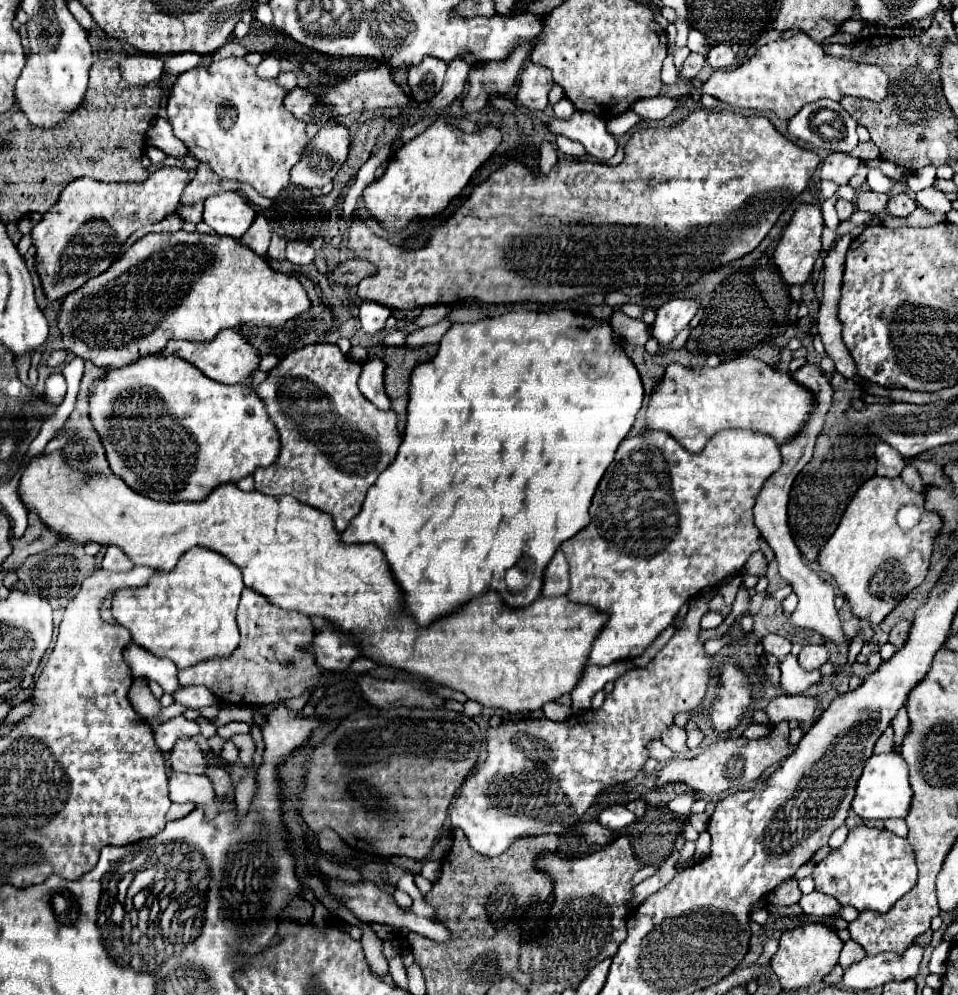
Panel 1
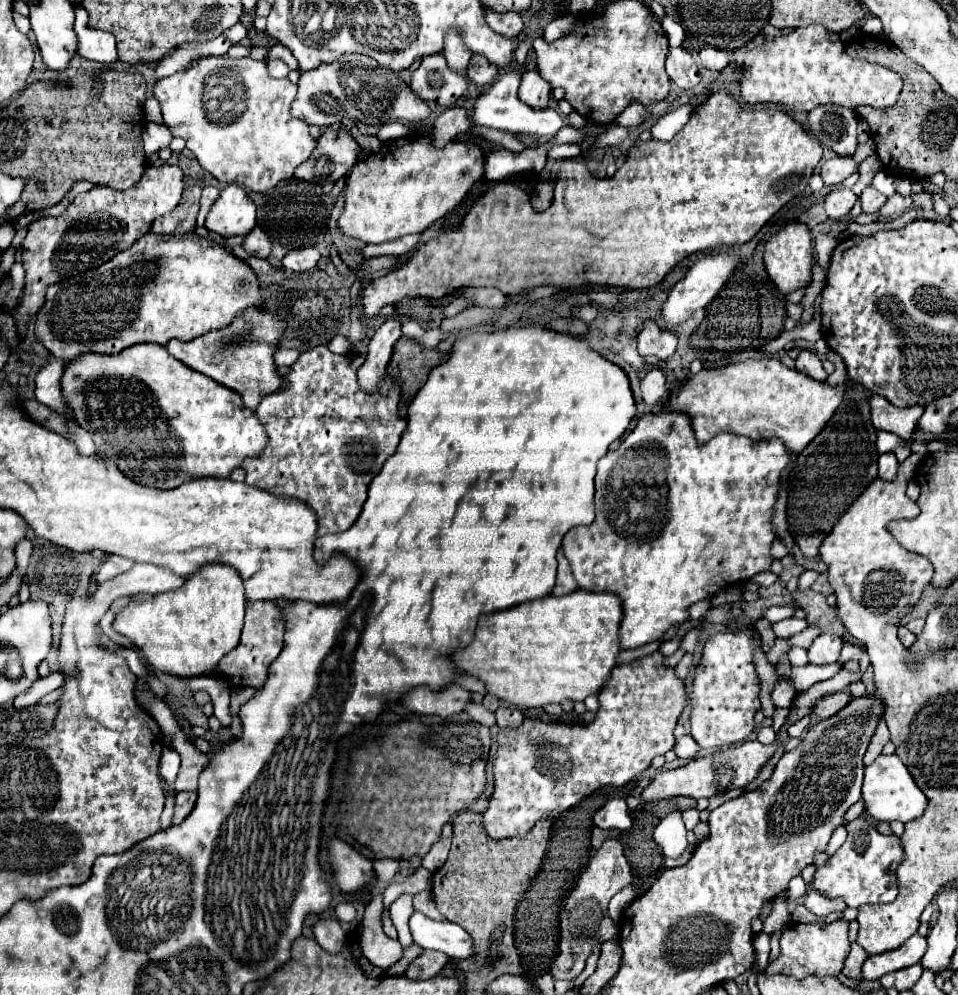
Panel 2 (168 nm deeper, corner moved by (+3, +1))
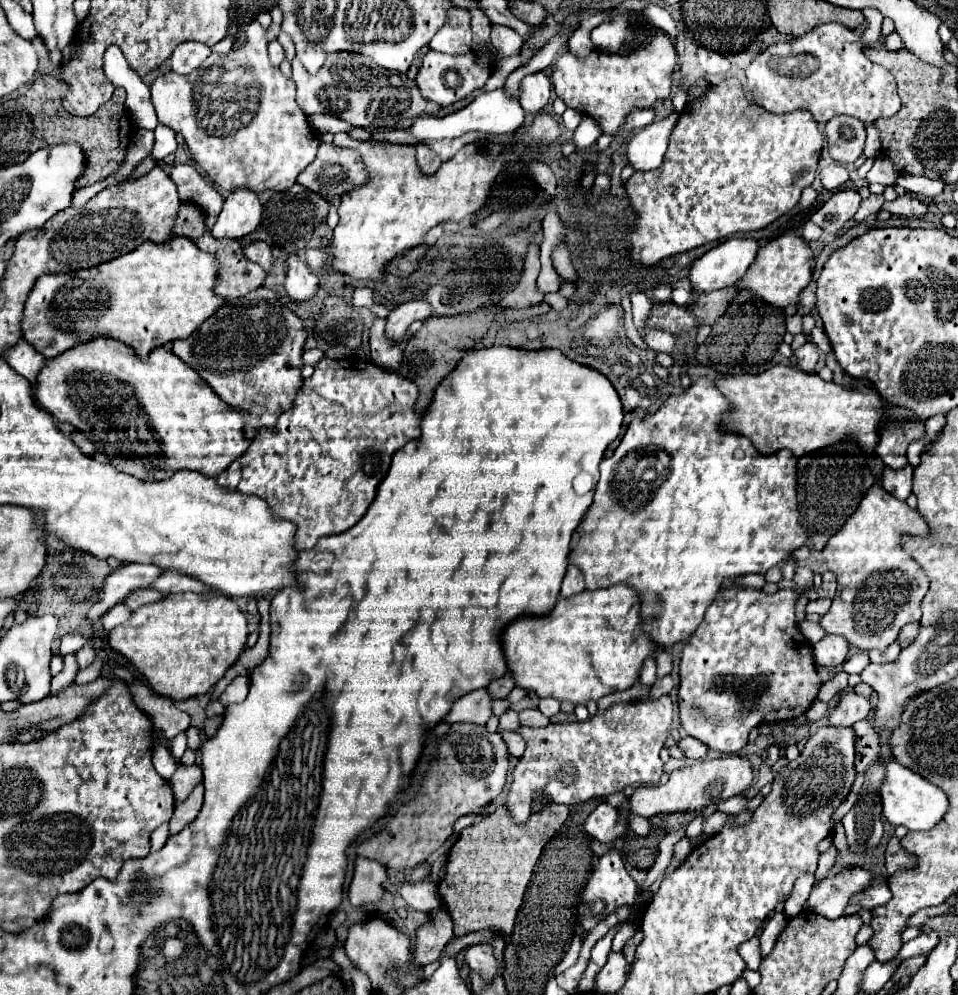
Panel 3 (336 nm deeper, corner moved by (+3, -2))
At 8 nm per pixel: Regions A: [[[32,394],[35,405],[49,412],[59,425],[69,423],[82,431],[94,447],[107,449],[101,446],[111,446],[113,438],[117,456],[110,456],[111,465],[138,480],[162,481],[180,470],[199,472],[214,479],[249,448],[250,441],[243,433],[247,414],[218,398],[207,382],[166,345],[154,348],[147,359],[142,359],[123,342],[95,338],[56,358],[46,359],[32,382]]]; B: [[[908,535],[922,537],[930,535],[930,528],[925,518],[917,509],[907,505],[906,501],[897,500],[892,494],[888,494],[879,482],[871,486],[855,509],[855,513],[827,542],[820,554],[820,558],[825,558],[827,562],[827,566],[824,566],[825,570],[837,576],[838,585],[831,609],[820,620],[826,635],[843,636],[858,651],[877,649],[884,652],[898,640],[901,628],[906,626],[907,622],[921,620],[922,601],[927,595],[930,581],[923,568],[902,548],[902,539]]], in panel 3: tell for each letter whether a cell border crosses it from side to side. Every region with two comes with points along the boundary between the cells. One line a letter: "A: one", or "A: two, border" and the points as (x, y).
A: one
B: one

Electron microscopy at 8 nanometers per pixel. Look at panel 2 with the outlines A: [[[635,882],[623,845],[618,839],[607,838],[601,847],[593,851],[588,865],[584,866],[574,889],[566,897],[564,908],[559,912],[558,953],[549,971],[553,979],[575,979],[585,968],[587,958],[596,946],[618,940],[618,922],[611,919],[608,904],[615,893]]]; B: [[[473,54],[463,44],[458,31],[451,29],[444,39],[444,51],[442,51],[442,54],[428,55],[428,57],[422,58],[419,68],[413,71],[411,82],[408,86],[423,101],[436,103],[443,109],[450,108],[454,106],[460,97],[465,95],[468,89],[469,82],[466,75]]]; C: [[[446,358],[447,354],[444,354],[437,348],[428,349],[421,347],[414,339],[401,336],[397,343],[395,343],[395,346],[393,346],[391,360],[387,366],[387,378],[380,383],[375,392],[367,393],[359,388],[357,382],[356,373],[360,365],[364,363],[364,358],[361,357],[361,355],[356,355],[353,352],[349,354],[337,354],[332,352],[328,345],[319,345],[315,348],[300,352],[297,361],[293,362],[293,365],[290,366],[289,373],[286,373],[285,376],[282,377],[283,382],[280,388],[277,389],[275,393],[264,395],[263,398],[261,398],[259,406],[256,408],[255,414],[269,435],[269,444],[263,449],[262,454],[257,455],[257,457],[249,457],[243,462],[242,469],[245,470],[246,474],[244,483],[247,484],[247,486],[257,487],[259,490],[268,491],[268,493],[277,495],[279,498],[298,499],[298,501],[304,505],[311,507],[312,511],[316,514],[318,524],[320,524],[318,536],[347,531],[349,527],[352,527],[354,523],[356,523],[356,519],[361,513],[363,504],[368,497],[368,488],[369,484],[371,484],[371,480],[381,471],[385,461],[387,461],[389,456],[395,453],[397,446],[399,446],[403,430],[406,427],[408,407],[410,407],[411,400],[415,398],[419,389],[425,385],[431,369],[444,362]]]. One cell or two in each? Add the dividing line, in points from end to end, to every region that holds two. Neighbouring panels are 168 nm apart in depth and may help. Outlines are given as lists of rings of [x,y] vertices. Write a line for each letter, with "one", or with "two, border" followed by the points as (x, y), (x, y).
A: one
B: two, border (443, 54), (448, 67), (452, 71), (465, 76)
C: two, border (387, 378), (399, 385), (400, 394), (397, 411), (405, 420)

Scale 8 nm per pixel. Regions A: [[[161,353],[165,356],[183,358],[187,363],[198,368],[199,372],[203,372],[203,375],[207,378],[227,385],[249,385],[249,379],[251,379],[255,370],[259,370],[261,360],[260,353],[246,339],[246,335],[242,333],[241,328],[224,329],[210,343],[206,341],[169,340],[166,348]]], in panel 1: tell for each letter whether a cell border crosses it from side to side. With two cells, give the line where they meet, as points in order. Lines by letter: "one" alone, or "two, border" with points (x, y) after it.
A: one

